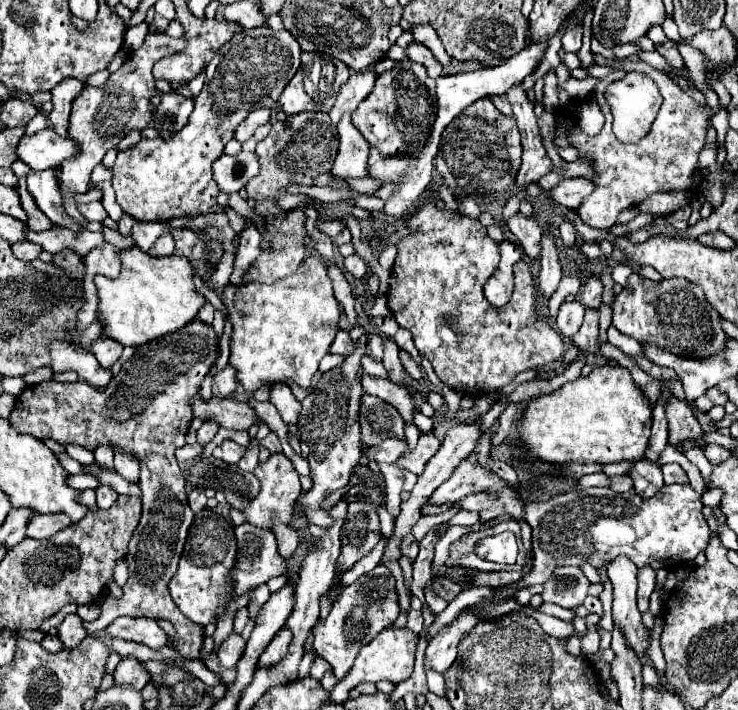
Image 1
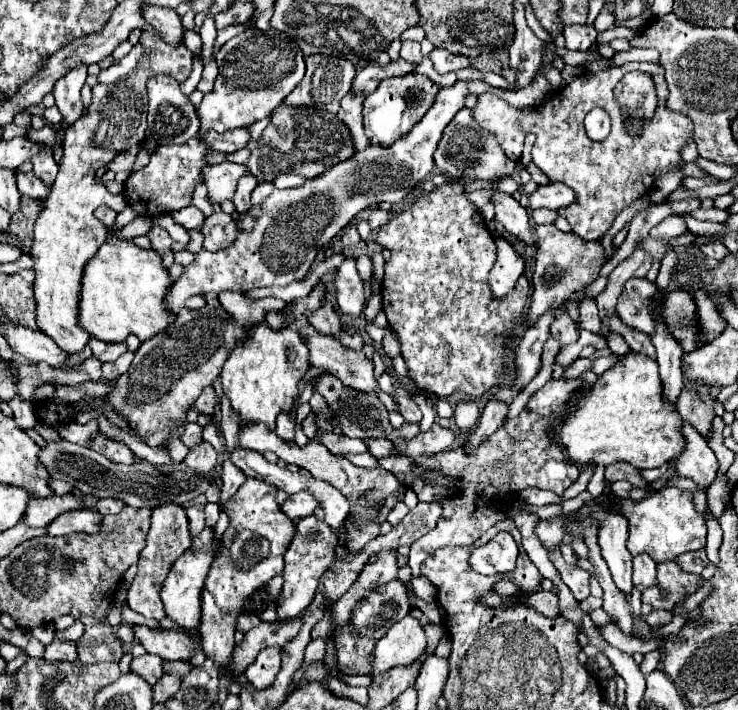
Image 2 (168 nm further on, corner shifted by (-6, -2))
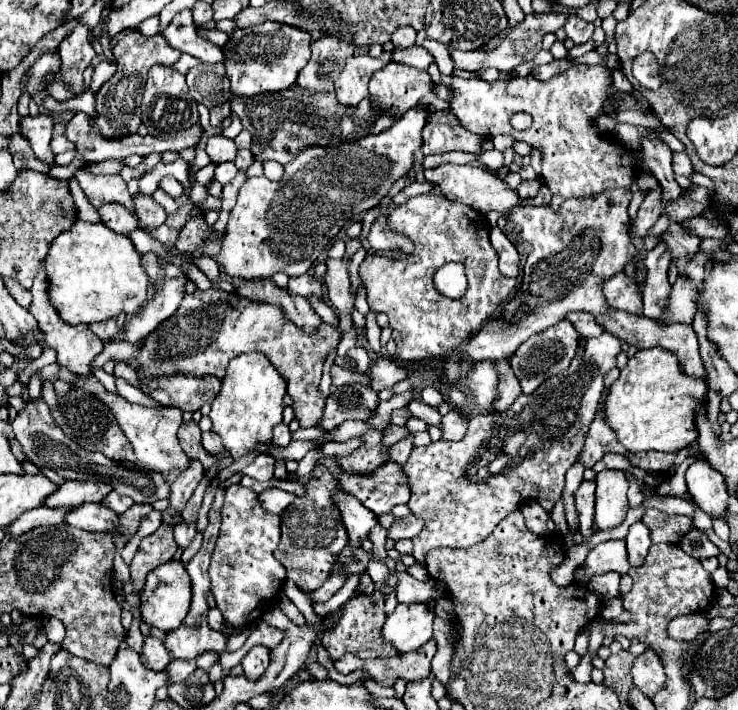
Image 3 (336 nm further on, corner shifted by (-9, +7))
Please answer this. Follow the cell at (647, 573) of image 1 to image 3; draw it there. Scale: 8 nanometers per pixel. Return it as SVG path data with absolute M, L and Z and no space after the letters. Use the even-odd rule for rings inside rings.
M635 523L629 527L629 535L625 541L627 541L627 551L629 551L629 563L637 569L639 565L643 565L651 547L649 529L643 523Z

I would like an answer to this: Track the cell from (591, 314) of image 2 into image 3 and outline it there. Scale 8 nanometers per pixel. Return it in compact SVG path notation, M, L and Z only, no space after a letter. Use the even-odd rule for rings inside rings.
M575 311L575 313L567 313L567 319L575 325L575 329L579 331L579 335L583 337L599 337L605 329L595 321L595 317L587 311Z

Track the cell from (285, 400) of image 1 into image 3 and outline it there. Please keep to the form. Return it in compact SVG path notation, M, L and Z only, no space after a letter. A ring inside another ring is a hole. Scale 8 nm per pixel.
M285 423L275 425L275 429L273 429L273 443L279 445L279 447L287 447L291 443L291 431L289 431L289 427Z

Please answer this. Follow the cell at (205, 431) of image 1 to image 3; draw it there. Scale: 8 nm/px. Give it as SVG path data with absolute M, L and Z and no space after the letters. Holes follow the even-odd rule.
M191 461L189 467L187 467L187 471L183 471L175 479L175 483L171 485L171 495L169 495L171 507L167 511L163 511L163 523L175 525L175 521L173 521L171 515L175 511L181 511L187 505L187 501L191 499L191 495L193 495L195 487L199 485L201 479L203 479L203 465L199 461Z

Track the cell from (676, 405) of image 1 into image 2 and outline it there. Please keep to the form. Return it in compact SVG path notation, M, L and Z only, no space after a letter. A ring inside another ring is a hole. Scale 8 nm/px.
M684 422L682 432L686 436L686 448L676 458L676 474L694 480L698 488L706 490L716 478L718 460L706 440L690 424Z

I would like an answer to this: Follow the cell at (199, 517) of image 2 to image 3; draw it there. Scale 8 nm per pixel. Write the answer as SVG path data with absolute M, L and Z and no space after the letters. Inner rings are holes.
M179 523L175 525L175 541L179 547L189 547L191 539L195 537L195 529L197 529L197 523Z

